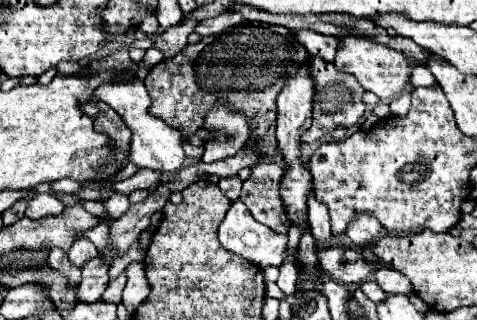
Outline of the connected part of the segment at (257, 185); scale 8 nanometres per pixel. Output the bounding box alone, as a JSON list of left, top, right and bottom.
[240,161,290,233]

